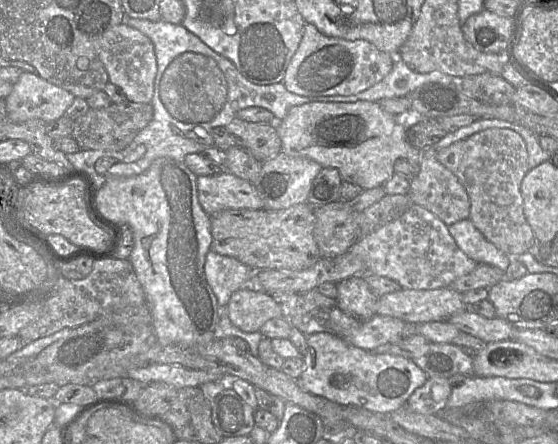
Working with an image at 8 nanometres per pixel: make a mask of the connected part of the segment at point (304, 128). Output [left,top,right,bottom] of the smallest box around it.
[276,101,421,190]

